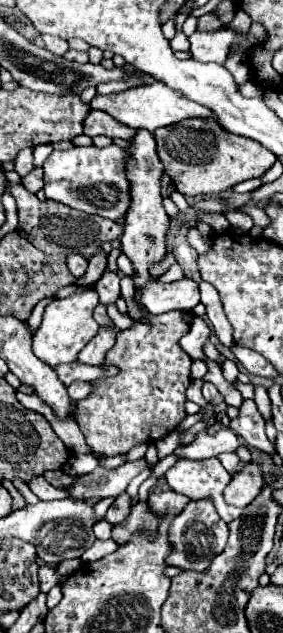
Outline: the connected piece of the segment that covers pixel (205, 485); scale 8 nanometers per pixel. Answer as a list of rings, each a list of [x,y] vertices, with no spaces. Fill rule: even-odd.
[[[215,457],[203,461],[181,459],[165,473],[165,479],[175,493],[181,493],[191,501],[211,499],[217,507],[219,517],[227,523],[233,521],[233,517],[241,515],[241,509],[223,501],[223,489],[231,481],[231,475]]]

